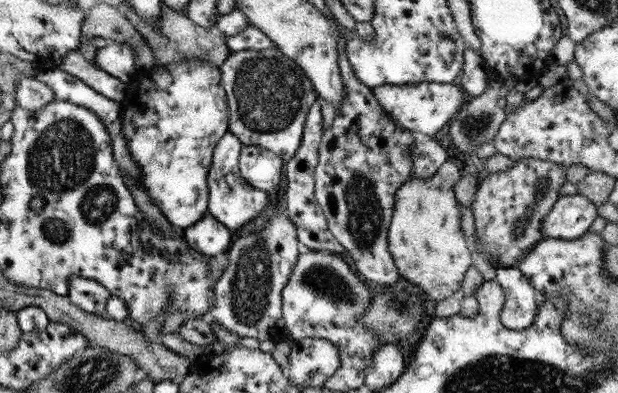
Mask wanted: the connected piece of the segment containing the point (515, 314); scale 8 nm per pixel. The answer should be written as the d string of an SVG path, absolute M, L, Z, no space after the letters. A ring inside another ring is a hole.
M516 267L496 268L496 281L504 289L506 299L500 312L501 322L508 329L528 329L534 323L538 307L545 296L530 285L530 281Z

